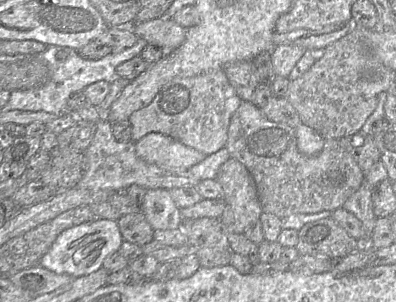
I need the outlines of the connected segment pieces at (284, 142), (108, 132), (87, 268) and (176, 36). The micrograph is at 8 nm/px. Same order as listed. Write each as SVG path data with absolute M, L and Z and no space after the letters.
M242 101L233 114L228 128L226 147L230 157L244 164L252 175L263 212L280 219L293 214L312 214L339 209L359 189L364 180L362 169L342 148L339 140L325 139L324 147L318 155L305 156L297 148L295 128L268 120L261 109L250 101Z
M102 118L97 123L97 130L92 143L85 151L87 171L78 182L79 188L98 191L111 190L116 192L126 191L133 185L145 189L171 189L175 187L196 186L199 181L189 170L165 170L155 164L147 163L136 153L135 142L119 142L112 133L112 124L107 118Z
M94 219L62 231L42 256L39 265L57 274L80 277L97 271L106 257L117 252L123 242L116 220Z
M159 17L142 23L132 23L132 30L148 44L156 45L165 52L177 49L186 38L186 28L171 18Z

